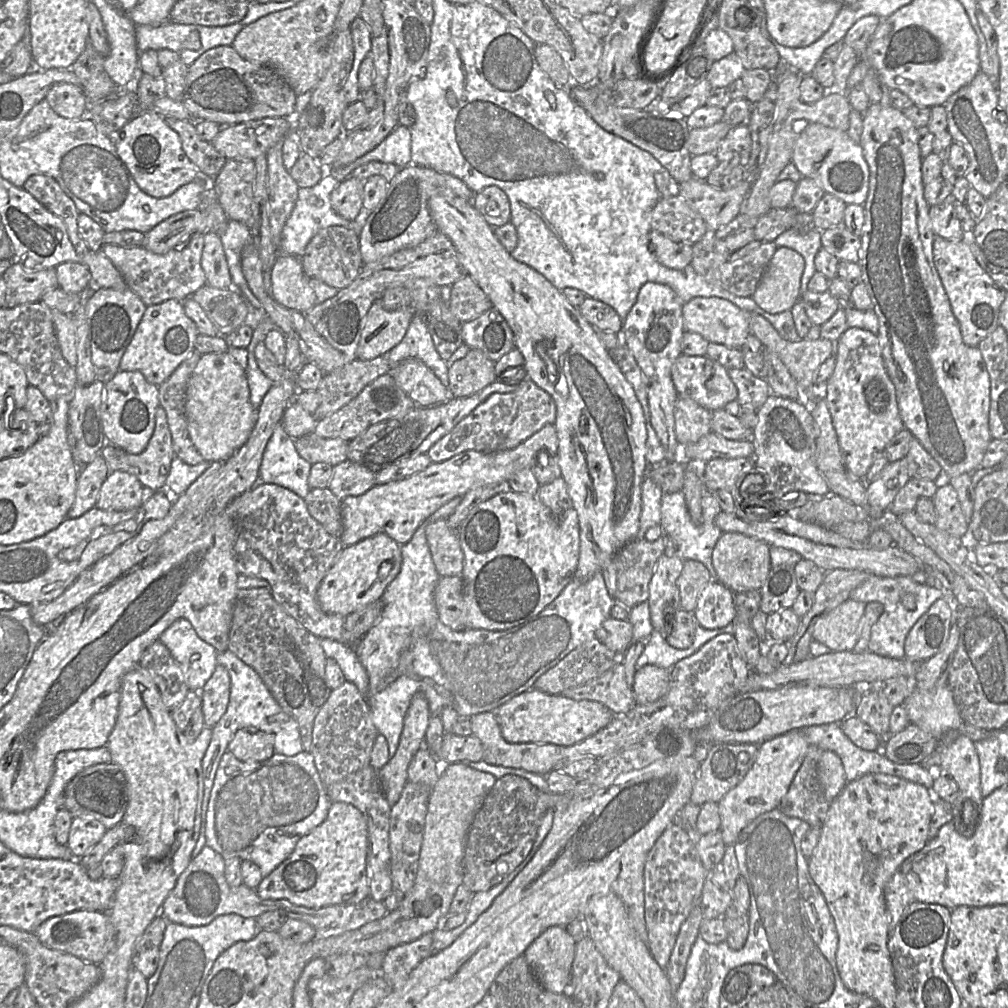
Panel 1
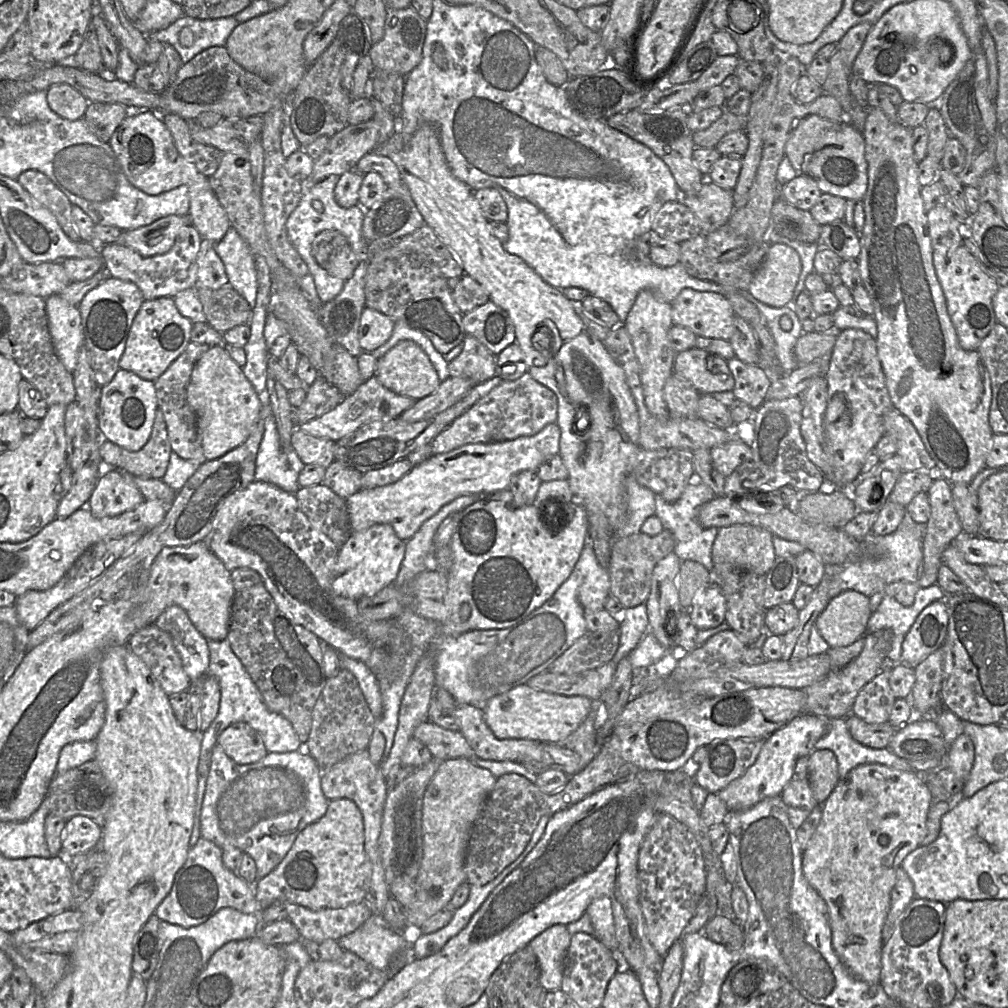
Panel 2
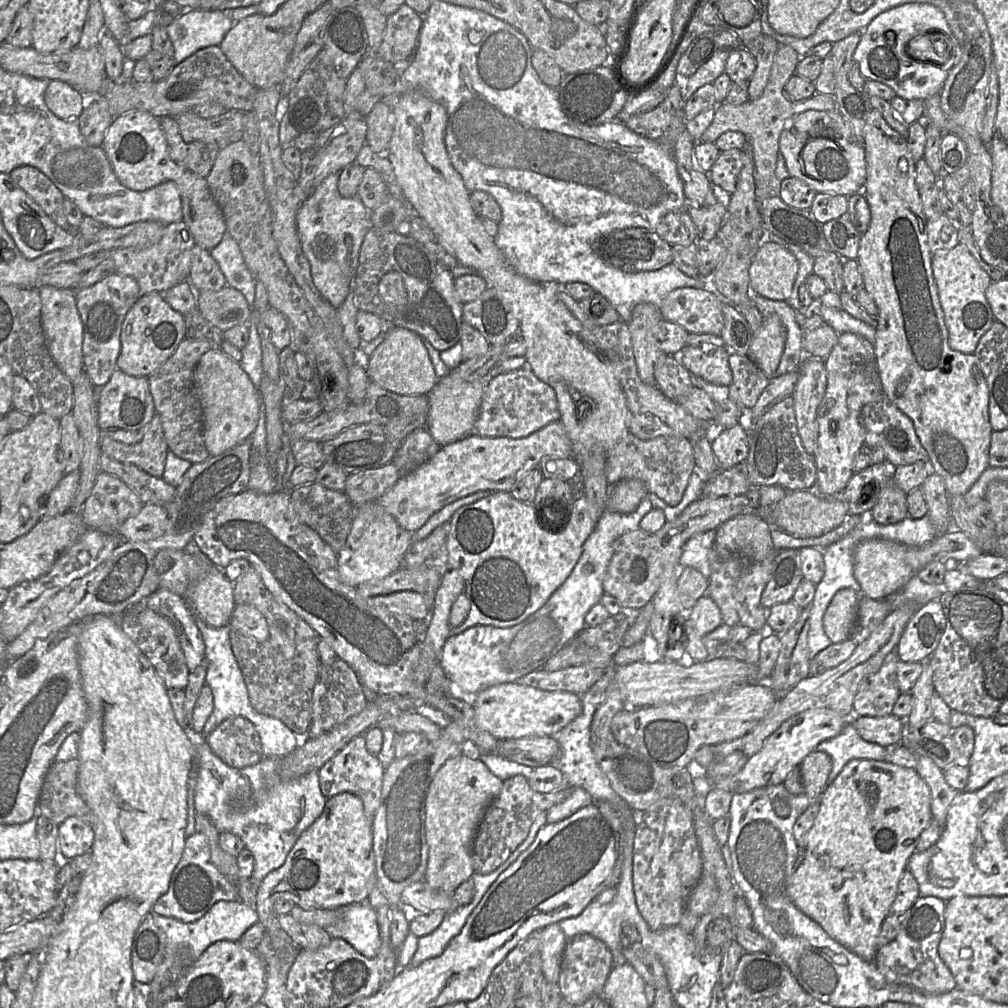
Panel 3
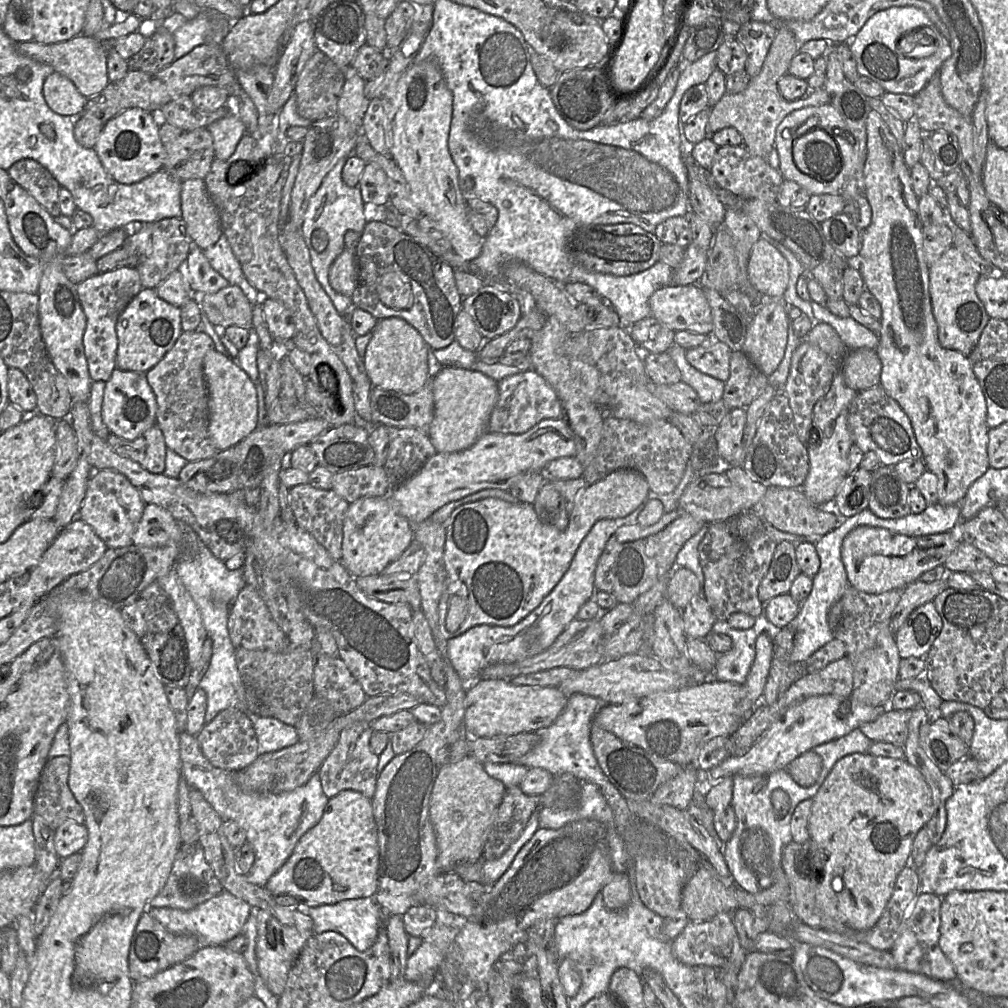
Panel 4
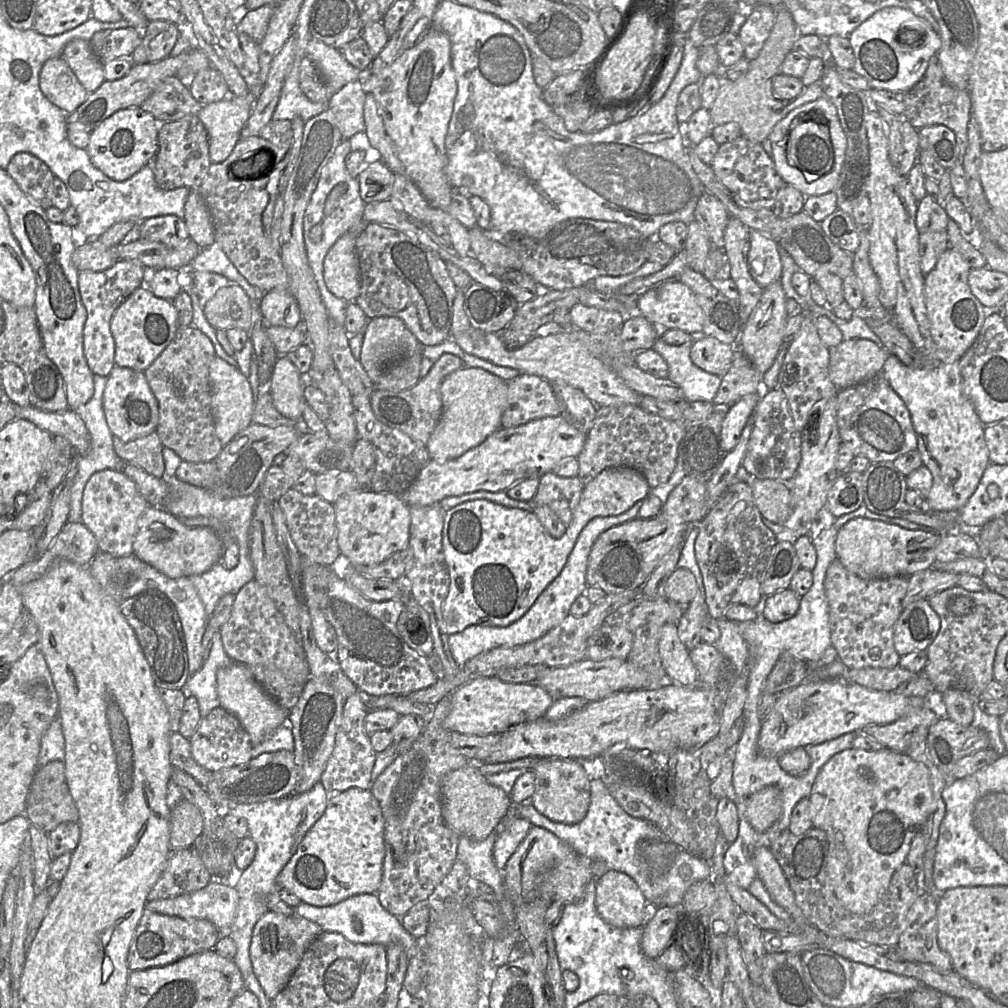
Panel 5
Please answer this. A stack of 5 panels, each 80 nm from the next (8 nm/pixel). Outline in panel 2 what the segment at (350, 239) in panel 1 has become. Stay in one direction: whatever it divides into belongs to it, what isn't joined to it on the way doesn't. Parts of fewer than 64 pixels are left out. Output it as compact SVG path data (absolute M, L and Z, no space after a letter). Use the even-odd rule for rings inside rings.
M336 230L317 234L312 242L312 254L331 276L345 281L351 278L360 263L346 237Z

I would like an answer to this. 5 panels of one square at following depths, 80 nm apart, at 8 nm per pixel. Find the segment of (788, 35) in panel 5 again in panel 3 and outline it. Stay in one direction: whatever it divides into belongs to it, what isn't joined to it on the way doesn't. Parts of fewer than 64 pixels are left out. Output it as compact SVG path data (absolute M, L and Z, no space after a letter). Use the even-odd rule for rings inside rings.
M778 43L768 82L762 95L756 100L749 99L741 105L719 103L711 124L698 141L714 143L720 135L727 131L739 131L746 136L747 145L751 148L755 164L754 182L758 209L760 202L779 195L780 182L775 176L775 169L779 154L779 138L787 119L808 110L832 111L836 109L835 100L830 94L815 93L808 99L795 100L785 92L785 84L790 77L795 75L799 60L800 56L791 46Z

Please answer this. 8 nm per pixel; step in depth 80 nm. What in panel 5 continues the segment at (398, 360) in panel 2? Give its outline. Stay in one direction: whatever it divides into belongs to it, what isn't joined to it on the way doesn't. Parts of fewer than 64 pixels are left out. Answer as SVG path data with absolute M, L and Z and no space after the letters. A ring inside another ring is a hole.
M377 317L368 321L364 328L364 342L360 362L372 382L377 379L380 372L393 362L410 356L416 352L422 353L423 345L407 328L405 323L397 317Z

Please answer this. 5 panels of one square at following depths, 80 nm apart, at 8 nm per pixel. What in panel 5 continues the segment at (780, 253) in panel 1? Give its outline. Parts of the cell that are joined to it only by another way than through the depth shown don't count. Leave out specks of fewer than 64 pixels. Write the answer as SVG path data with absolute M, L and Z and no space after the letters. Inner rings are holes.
M757 230L750 231L748 267L753 279L763 289L781 281L782 262L778 244Z

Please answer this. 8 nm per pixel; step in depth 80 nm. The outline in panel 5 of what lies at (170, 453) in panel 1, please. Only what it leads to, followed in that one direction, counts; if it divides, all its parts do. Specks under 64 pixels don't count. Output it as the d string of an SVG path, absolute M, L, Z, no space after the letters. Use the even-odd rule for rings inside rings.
M155 430L129 441L113 436L112 442L115 453L123 461L135 464L153 476L164 475L163 445Z

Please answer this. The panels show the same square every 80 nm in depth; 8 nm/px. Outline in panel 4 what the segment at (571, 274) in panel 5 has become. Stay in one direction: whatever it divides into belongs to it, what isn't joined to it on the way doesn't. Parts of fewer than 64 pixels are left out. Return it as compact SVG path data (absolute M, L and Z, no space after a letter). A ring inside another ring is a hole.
M631 223L580 226L567 241L568 251L575 262L589 271L615 276L632 275L652 267L659 261L662 244L654 232Z

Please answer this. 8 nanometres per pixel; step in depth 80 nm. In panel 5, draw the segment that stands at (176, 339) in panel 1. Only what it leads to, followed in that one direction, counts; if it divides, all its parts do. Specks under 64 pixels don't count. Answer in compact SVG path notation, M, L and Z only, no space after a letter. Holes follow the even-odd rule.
M138 287L119 305L110 321L110 330L115 342L115 365L143 372L168 346L177 327L177 310L172 300L156 297L147 287Z

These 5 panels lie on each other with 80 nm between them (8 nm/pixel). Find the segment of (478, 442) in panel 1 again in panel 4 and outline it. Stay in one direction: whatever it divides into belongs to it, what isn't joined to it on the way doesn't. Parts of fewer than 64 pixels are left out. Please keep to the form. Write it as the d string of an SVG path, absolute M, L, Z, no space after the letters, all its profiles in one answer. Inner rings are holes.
M533 369L498 381L498 400L490 415L487 432L520 434L528 431L543 419L562 417L562 404L555 390Z

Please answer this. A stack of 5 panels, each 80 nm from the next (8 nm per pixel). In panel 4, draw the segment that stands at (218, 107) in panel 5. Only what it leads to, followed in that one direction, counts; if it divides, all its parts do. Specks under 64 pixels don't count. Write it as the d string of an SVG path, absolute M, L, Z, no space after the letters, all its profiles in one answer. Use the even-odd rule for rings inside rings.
M235 114L216 120L206 128L213 137L215 158L219 160L228 159L246 133L244 124Z

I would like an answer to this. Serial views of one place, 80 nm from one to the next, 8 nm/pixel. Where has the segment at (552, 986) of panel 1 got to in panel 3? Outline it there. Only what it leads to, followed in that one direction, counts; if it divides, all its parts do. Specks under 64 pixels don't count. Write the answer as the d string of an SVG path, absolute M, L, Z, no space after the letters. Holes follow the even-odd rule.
M558 923L544 927L540 939L544 980L558 983L561 961L568 940Z

